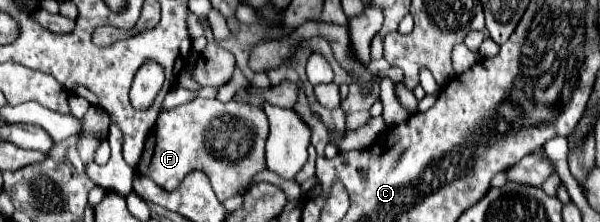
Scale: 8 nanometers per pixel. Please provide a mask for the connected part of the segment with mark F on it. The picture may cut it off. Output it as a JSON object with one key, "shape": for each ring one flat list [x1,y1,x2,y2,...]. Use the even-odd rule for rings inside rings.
{"shape":[[194,99,190,103,178,105,178,107,158,115,154,129,148,133,138,171,140,171,140,175,150,177,160,187,172,189,172,187,180,185,180,179,188,171,200,169,210,177,210,183,212,183,212,189,214,189,218,201,224,203,226,199,238,195,240,189,246,187,258,173,266,171,266,157,264,157,266,137,268,137,268,119,260,107,252,107,252,105,244,105,244,103,236,103,236,101,222,103,218,99],[230,151,248,151,248,155,230,159]]}

